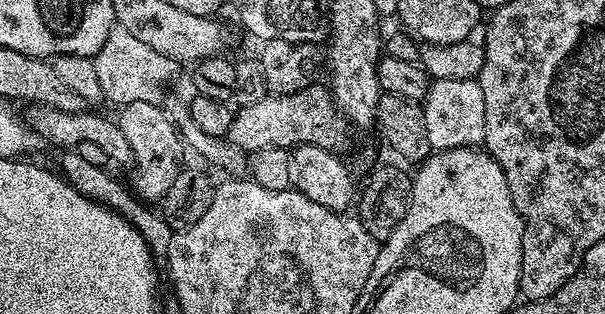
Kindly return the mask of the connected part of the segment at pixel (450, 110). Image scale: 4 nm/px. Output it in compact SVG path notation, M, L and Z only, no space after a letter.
M439 79L430 83L422 108L426 123L430 149L478 147L484 143L486 132L486 111L483 90L478 79Z

